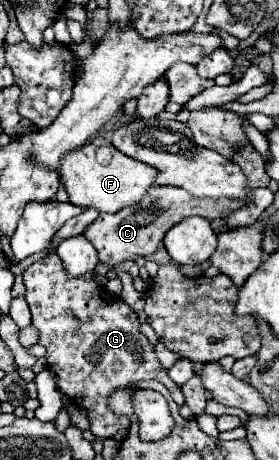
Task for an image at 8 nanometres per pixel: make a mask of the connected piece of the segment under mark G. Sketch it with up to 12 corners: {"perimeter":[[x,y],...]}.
{"perimeter":[[48,254],[24,270],[48,368],[110,438],[118,388],[184,394],[134,310]]}

